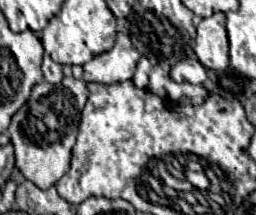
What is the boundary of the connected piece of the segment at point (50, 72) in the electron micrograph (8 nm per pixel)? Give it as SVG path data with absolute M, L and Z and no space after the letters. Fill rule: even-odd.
M44 54L44 60L42 60L42 74L44 74L44 80L50 84L62 82L62 66L54 62L48 54Z

